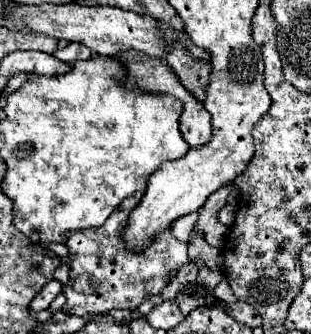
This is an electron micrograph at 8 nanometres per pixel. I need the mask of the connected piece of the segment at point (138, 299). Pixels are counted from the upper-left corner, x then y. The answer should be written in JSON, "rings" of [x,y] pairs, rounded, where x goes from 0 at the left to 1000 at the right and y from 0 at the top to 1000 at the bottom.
{"rings":[[[460,572],[415,590],[344,650],[338,674],[318,686],[260,686],[260,692],[228,692],[215,698],[215,740],[222,740],[222,769],[228,769],[228,847],[209,865],[215,907],[203,913],[203,931],[235,937],[235,943],[280,943],[280,937],[312,937],[331,943],[357,925],[434,925],[466,901],[479,877],[511,877],[537,853],[537,817],[550,805],[576,805],[608,781],[601,769],[601,734],[576,728],[550,710],[543,686],[511,698],[505,716],[466,757],[441,763],[408,751],[395,716],[389,716],[389,686],[408,668],[408,650],[460,590]]]}

